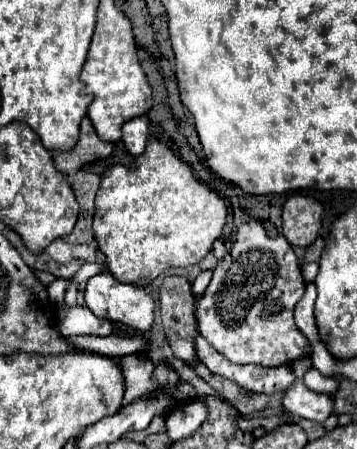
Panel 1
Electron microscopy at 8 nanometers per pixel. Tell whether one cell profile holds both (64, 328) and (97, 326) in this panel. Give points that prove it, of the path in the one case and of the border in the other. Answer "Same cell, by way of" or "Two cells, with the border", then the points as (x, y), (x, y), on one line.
Same cell, by way of (79, 322)

